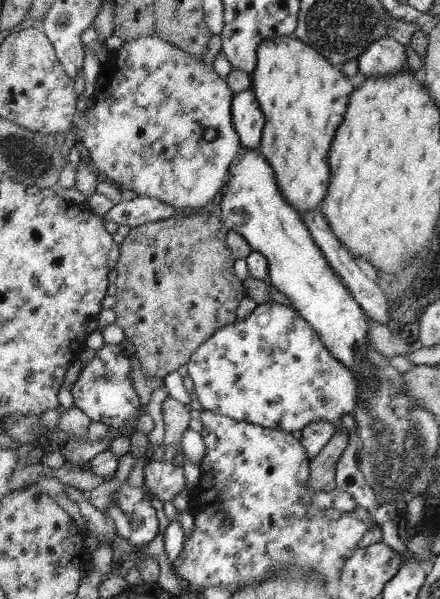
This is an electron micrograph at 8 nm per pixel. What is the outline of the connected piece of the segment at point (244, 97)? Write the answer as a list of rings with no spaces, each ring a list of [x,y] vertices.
[[[251,88],[233,95],[232,115],[233,127],[237,129],[241,147],[260,152],[265,115]]]

